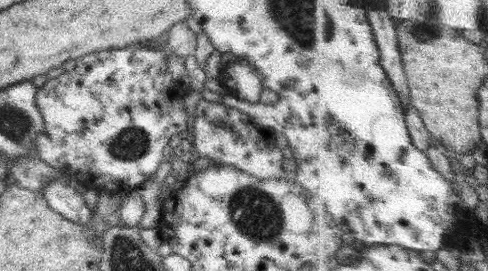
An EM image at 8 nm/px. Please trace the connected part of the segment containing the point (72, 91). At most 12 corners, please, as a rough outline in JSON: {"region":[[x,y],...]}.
{"region":[[169,52],[89,53],[37,91],[35,155],[139,190],[184,135]]}

